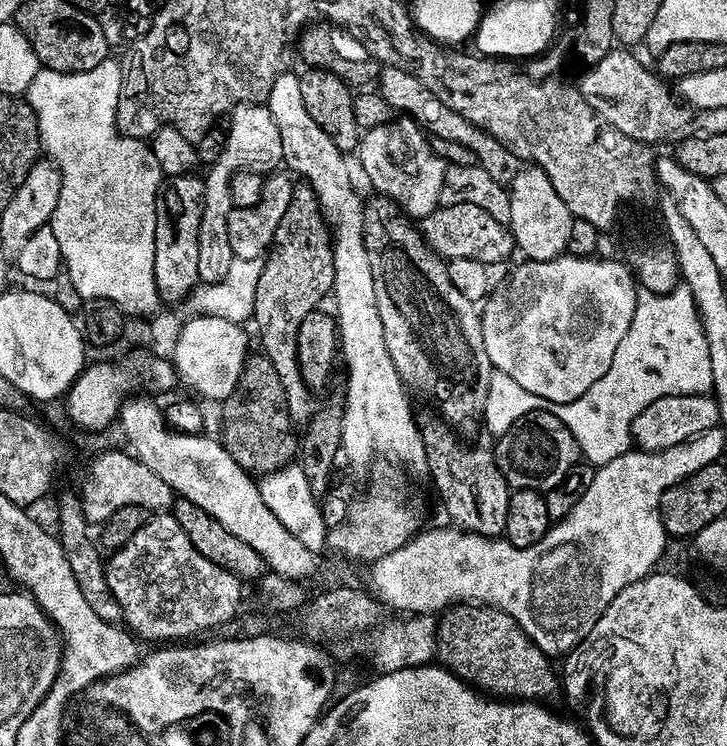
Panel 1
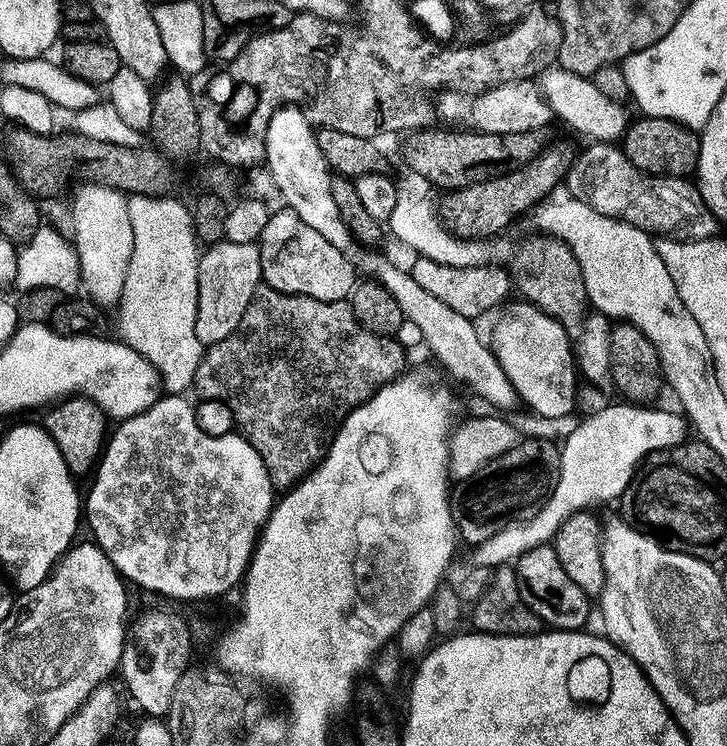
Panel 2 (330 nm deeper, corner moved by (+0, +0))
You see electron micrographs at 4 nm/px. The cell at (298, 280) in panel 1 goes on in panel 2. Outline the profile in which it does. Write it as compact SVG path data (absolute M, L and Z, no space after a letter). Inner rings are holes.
M261 286L256 289L250 306L246 306L246 314L242 314L242 322L238 322L238 326L234 331L226 334L226 338L222 338L222 342L210 344L205 347L201 364L197 368L194 388L195 391L198 390L201 392L199 395L203 399L221 400L222 402L226 402L226 406L230 406L230 410L236 419L236 428L239 435L248 440L250 446L254 446L254 450L258 450L258 454L262 458L262 462L272 479L273 489L287 490L308 475L313 465L324 455L330 443L330 434L335 433L336 429L343 424L346 417L358 405L366 403L377 390L384 387L385 384L389 384L392 380L395 380L397 376L405 371L404 356L406 356L406 349L397 342L395 336L373 334L370 330L359 327L356 323L356 315L354 314L352 305L347 299L319 300L318 298L310 298L309 296L286 294L274 288Z

